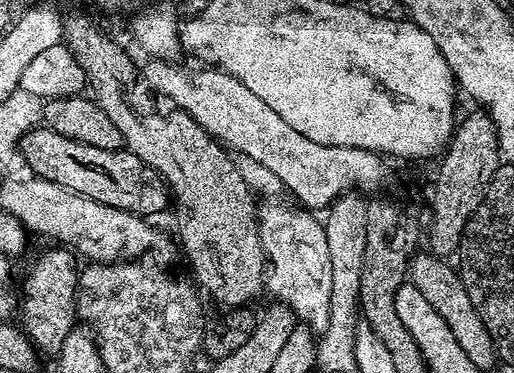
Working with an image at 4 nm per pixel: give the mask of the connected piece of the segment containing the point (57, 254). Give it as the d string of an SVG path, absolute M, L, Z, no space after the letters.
M53 246L53 251L48 251L33 267L24 283L24 323L22 330L28 340L41 352L55 356L62 349L62 341L66 341L68 334L74 330L78 323L76 313L76 280L78 278L77 256L67 246Z

